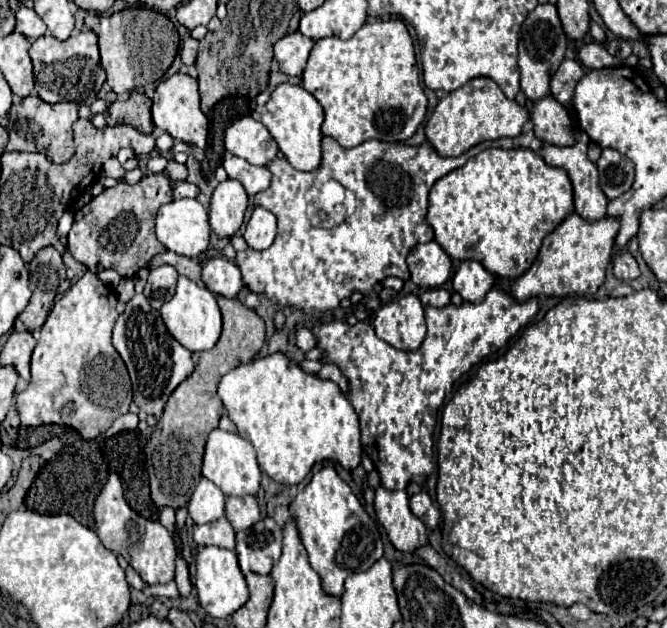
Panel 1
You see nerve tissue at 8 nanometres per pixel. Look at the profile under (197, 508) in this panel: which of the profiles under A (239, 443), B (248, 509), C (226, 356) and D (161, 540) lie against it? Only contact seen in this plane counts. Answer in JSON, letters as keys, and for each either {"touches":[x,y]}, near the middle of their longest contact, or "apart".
{"A":{"touches":[216,485]},"B":{"touches":[224,505]},"C":{"touches":[192,491]},"D":"apart"}

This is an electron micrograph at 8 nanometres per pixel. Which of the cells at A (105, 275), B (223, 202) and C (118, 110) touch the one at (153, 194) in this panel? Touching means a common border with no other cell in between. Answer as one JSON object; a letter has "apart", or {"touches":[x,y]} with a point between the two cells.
{"A":{"touches":[114,270]},"B":"apart","C":"apart"}

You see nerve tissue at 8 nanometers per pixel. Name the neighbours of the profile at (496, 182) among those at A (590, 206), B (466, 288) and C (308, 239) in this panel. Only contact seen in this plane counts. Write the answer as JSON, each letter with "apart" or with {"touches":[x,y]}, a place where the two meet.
{"A":{"touches":[567,174]},"B":{"touches":[482,265]},"C":{"touches":[437,180]}}

